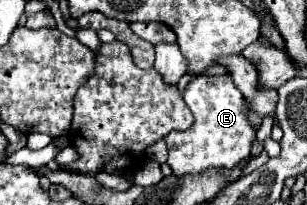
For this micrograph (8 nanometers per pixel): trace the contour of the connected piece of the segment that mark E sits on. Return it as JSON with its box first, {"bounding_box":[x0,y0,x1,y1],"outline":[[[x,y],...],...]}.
{"bounding_box":[166,73,256,177],"outline":[[[230,73],[226,75],[200,75],[192,79],[184,91],[184,101],[194,115],[192,127],[186,131],[170,131],[166,135],[168,165],[176,177],[202,175],[206,171],[230,171],[240,161],[250,157],[252,143],[256,141],[254,125],[248,119],[248,105],[244,95],[234,87]]]}

